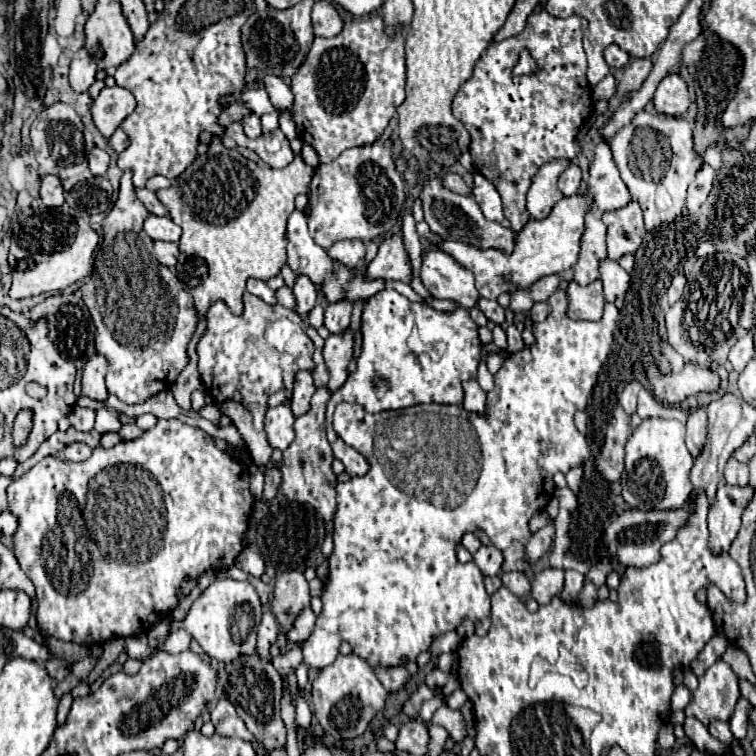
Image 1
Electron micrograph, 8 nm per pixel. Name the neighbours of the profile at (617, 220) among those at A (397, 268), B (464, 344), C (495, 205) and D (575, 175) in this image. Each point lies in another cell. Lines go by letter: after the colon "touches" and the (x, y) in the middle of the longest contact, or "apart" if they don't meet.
A: apart
B: apart
C: apart
D: apart

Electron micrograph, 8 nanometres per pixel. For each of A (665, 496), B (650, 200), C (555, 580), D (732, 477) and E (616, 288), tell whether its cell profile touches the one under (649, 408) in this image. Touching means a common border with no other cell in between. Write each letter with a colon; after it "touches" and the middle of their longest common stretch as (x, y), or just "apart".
A: touches (665, 418)
B: apart
C: apart
D: apart
E: apart

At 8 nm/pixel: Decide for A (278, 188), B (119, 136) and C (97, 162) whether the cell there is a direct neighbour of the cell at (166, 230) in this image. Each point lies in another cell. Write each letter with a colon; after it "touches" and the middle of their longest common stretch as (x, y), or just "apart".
A: touches (177, 224)
B: apart
C: apart

